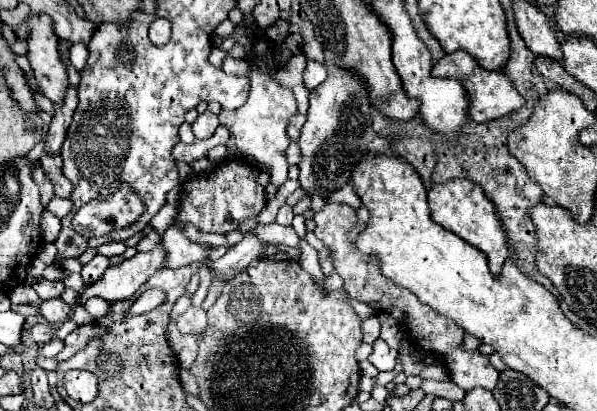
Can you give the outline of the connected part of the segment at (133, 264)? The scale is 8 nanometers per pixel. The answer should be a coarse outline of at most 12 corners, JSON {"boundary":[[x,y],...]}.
{"boundary":[[165,246],[139,252],[107,268],[83,290],[81,302],[99,296],[127,300],[149,276],[165,268]]}

